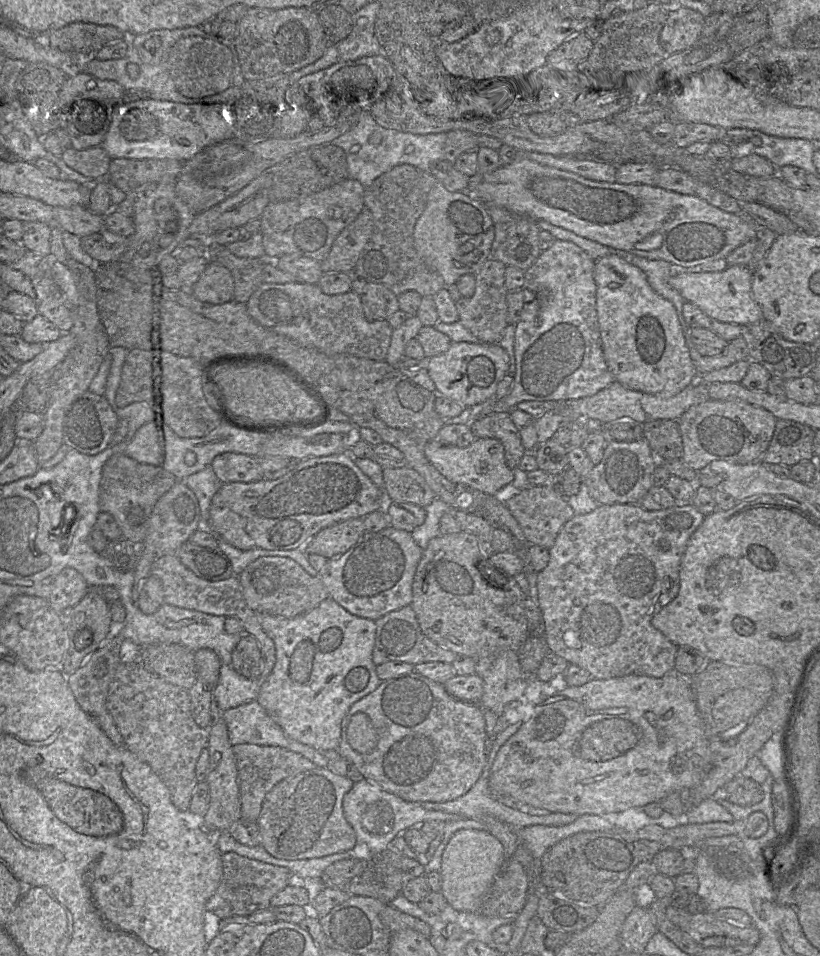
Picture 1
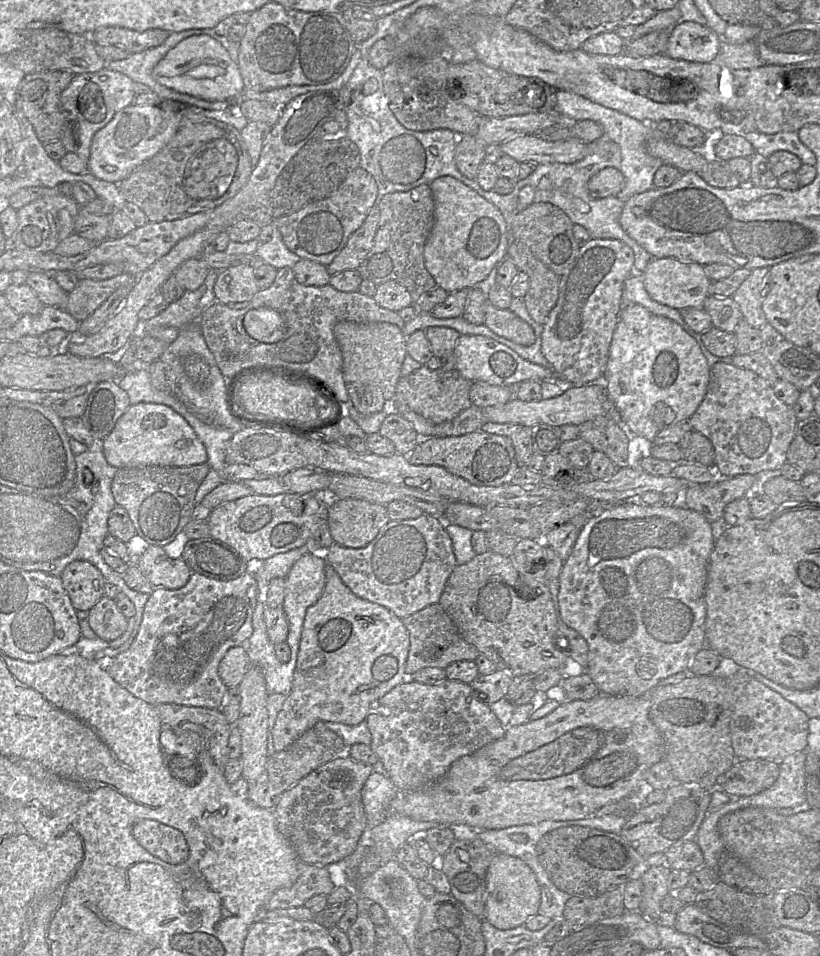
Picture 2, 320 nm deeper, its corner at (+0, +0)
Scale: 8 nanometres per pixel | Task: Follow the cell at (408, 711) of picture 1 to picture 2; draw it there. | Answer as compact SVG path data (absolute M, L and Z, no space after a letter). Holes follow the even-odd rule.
M407 678L405 682L394 687L386 695L380 698L375 705L370 709L366 719L365 719L369 731L371 733L371 743L370 747L378 756L379 761L384 765L388 778L393 782L395 787L400 791L415 791L420 790L436 781L437 779L443 777L450 766L459 758L476 752L481 747L487 745L488 743L500 739L504 736L506 727L502 725L496 715L490 709L489 704L480 701L476 695L475 690L471 687L469 683L464 683L460 681L451 681L446 679L440 684L426 685Z

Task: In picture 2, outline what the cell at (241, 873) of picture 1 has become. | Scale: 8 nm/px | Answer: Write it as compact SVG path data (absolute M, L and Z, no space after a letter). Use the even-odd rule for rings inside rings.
M299 861L298 878L290 887L278 889L265 906L265 910L299 907L314 895L329 895L335 888L330 873L322 866Z

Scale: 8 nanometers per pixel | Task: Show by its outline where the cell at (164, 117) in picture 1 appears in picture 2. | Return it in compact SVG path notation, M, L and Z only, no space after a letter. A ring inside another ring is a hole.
M155 105L126 106L93 135L86 172L100 180L118 184L172 139L180 121L179 112L165 112Z

